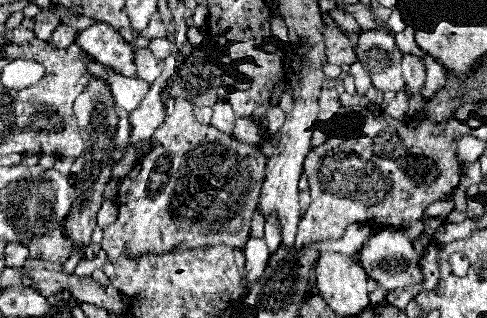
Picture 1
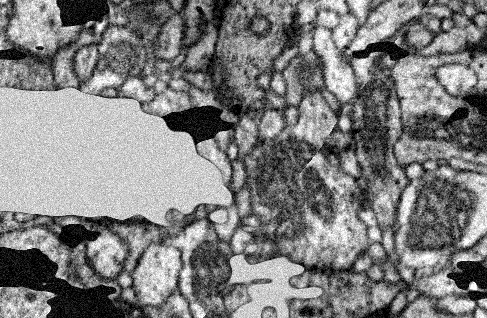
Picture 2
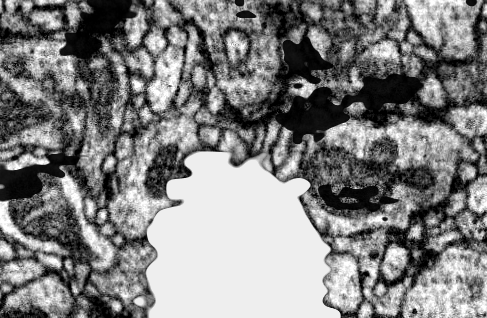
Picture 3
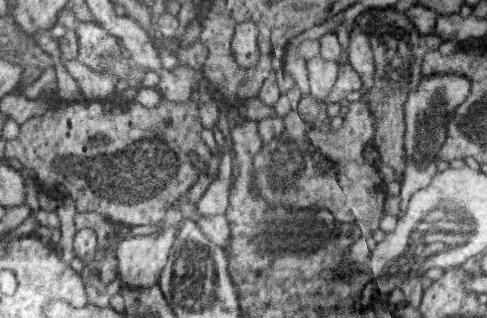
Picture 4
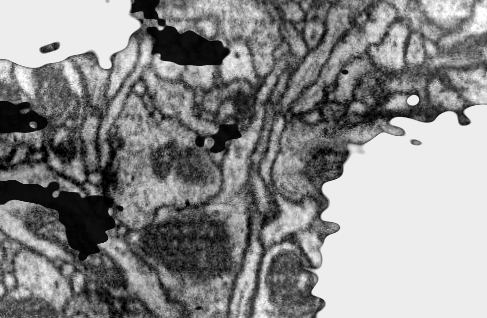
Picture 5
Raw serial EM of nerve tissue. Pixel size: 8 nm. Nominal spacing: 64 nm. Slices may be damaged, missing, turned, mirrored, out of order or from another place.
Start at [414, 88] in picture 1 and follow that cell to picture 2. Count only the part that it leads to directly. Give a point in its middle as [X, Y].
[85, 60]

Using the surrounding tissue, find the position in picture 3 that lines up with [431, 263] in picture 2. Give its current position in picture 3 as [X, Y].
[45, 248]

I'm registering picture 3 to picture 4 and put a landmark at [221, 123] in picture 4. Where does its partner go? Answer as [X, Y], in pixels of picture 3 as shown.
[261, 134]

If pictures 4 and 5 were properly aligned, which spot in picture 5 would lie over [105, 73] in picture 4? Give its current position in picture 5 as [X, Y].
[377, 84]

